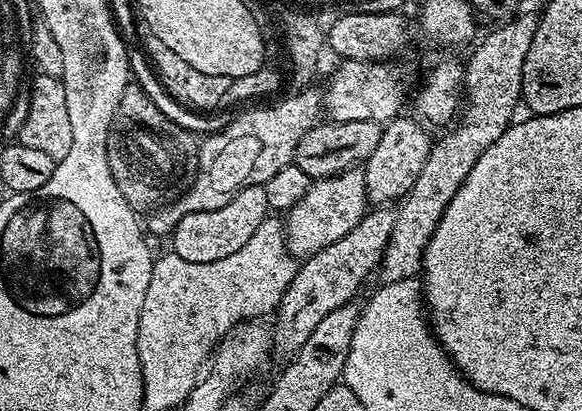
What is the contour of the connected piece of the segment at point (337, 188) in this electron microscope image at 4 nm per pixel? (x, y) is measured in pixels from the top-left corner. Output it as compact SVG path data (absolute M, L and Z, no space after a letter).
M362 168L347 169L338 177L321 177L312 180L305 199L301 199L285 213L285 232L291 256L306 259L320 253L329 243L337 243L341 235L349 235L353 227L369 212Z

